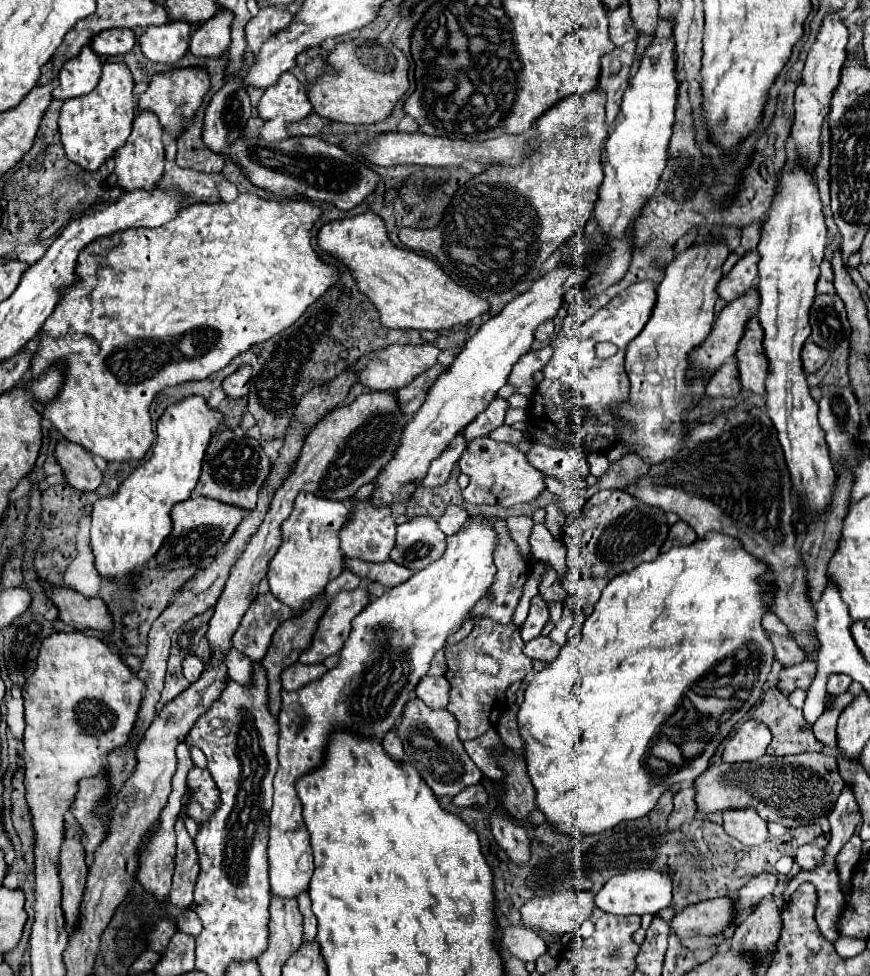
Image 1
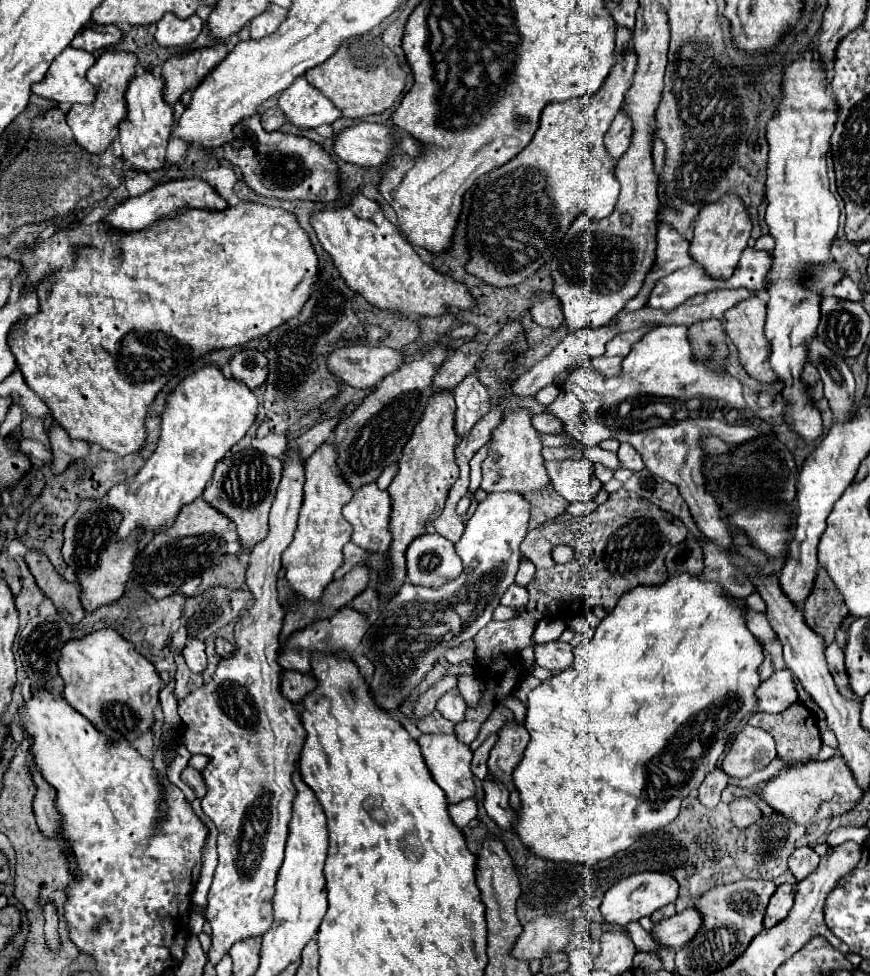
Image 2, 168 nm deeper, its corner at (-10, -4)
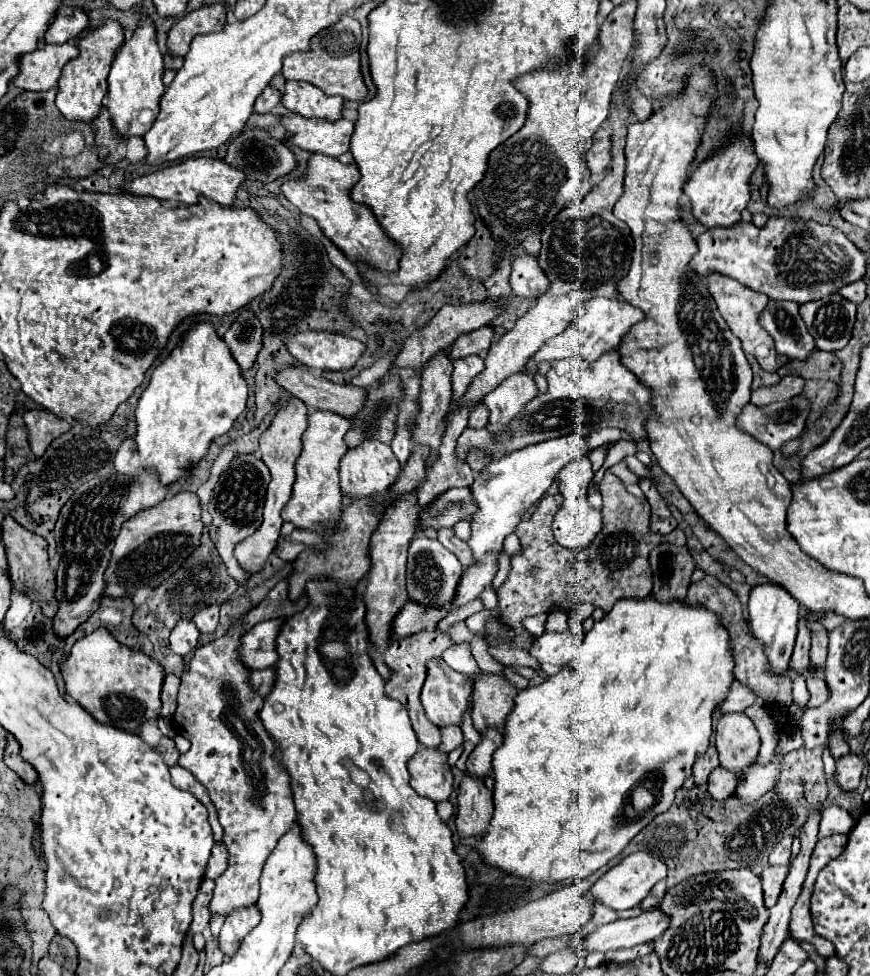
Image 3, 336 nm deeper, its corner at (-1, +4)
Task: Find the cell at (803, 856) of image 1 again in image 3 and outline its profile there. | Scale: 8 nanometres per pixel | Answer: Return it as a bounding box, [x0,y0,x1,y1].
[770,836,792,866]

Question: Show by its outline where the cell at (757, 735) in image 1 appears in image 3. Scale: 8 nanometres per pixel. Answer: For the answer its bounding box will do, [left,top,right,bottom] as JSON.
[716,714,760,774]

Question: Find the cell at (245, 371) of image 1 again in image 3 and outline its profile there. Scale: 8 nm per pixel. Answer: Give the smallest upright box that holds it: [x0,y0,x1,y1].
[224,308,262,370]

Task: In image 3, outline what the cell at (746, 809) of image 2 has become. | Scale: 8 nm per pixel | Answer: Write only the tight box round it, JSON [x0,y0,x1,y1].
[708,768,738,802]

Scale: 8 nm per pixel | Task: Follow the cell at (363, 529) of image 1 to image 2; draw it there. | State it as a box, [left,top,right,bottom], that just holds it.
[343,464,397,552]

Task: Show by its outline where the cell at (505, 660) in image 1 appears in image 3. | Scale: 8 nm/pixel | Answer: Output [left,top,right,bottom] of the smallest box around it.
[438,728,462,752]

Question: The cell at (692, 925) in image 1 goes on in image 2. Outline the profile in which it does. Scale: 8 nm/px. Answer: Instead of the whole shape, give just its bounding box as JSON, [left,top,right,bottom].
[651,908,703,948]

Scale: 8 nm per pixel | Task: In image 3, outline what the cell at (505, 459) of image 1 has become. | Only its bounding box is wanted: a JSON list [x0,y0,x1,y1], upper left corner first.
[484,372,538,434]

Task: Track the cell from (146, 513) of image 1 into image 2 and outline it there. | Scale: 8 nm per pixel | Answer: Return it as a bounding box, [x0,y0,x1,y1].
[103,368,257,540]

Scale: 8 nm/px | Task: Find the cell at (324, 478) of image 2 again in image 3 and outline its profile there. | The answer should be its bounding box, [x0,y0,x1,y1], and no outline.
[282,412,352,532]

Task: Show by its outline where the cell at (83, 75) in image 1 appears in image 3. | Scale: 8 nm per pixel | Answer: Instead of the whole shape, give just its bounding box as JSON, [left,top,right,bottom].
[12,42,78,90]

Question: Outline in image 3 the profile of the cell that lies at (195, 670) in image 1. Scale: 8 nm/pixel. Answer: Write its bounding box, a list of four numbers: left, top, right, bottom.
[170,620,200,656]

